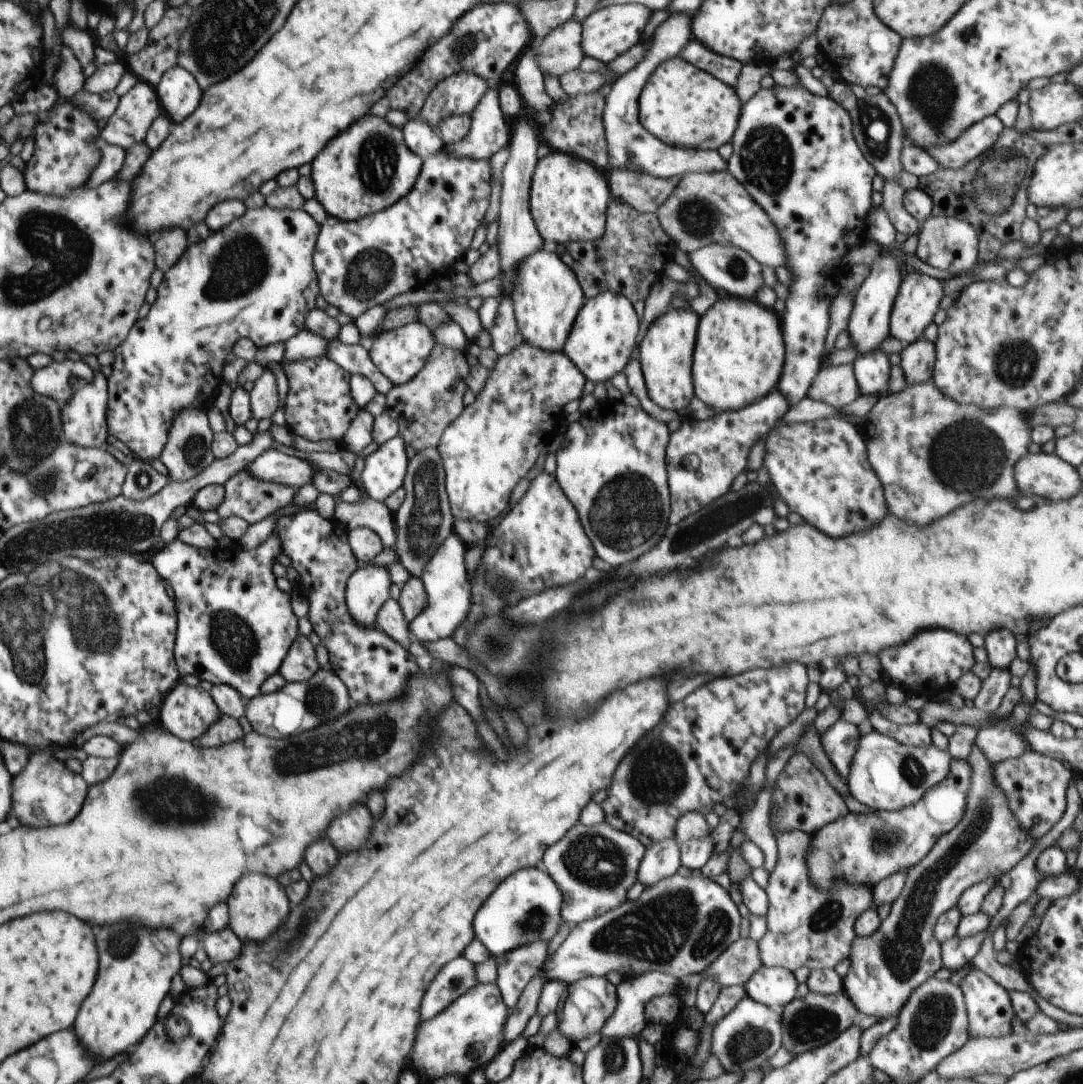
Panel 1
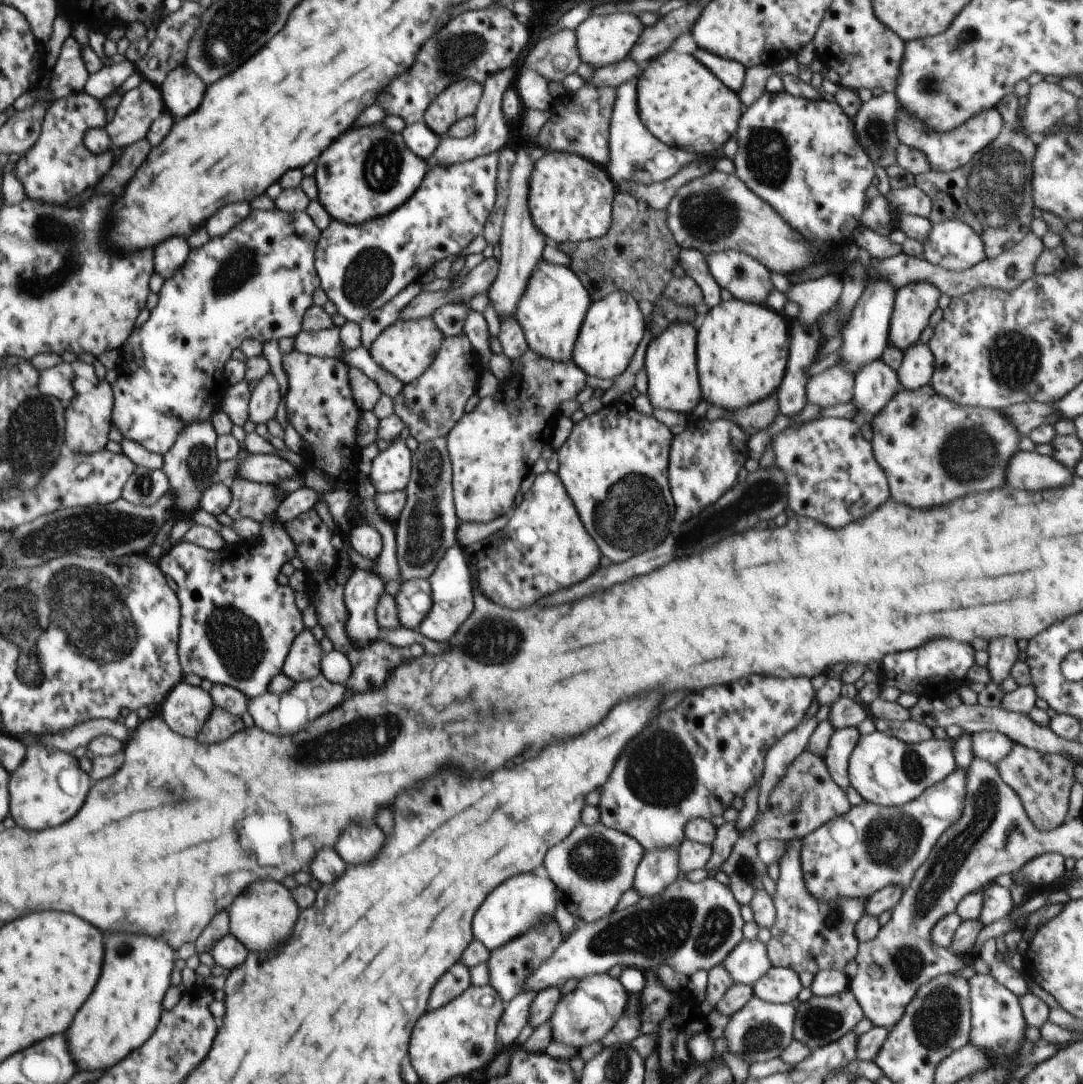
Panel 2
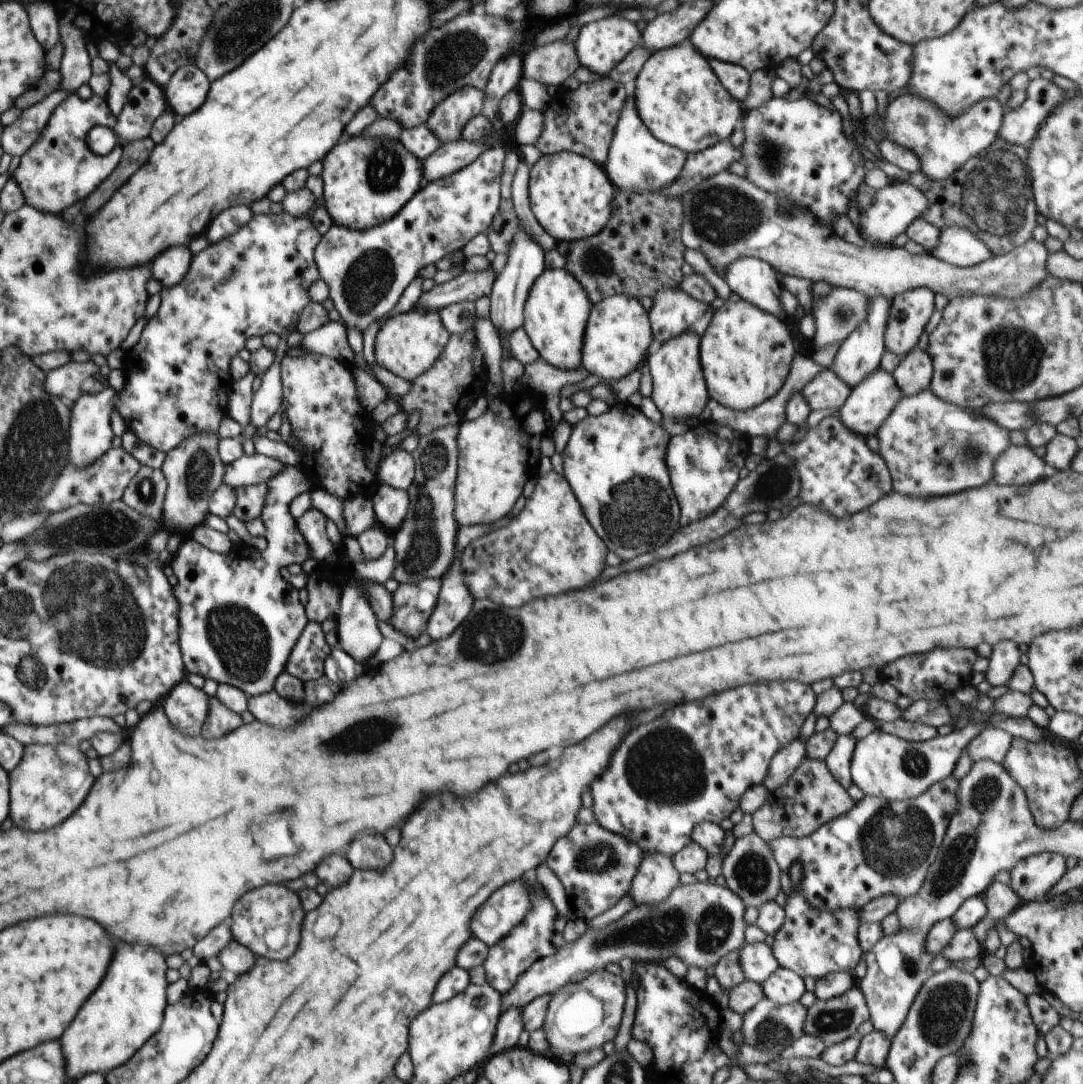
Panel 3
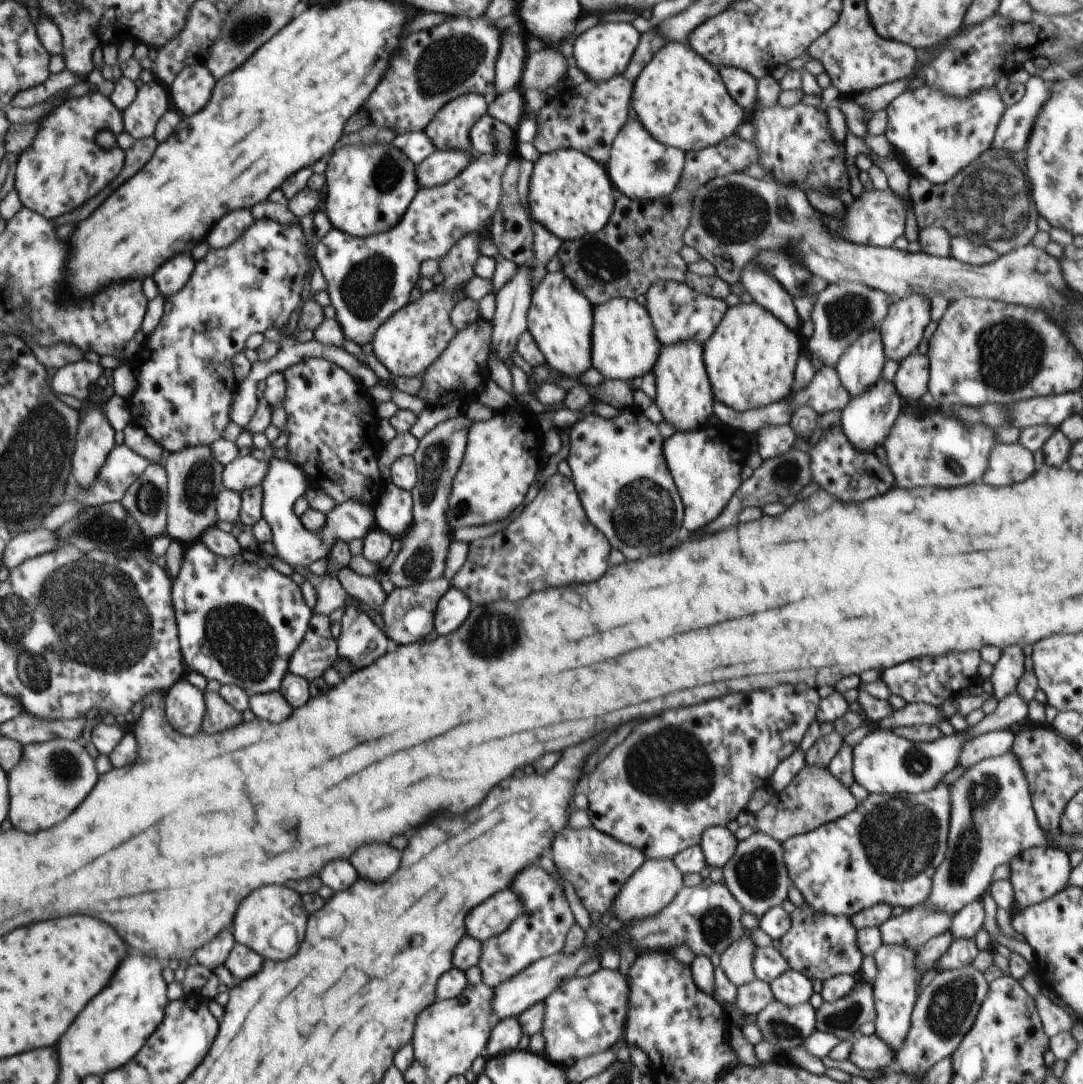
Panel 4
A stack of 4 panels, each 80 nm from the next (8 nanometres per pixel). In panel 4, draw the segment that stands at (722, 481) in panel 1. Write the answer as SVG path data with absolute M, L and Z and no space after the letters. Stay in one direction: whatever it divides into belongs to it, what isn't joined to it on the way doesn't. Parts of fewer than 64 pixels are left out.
M710 423L692 432L676 431L664 440L663 457L684 500L684 528L688 532L704 528L726 508L743 482L740 473L750 452L753 452L751 438L724 424Z

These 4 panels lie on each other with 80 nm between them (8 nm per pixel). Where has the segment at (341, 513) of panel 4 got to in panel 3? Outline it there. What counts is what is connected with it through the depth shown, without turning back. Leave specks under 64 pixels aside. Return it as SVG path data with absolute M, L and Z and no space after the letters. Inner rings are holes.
M286 465L278 476L272 476L266 484L268 494L261 514L266 528L266 549L260 551L241 543L233 545L228 554L219 554L186 537L178 552L165 564L171 567L176 576L173 590L180 606L179 646L186 673L198 674L218 684L234 686L248 698L273 691L276 678L285 672L294 644L308 625L305 608L299 600L299 590L284 580L280 573L283 567L288 567L291 563L300 564L310 558L310 548L298 532L296 519L290 514L289 508L296 496L310 491L314 484L297 466ZM353 495L344 501L344 522L345 536L349 537L360 536L364 530L373 528L377 521L370 497Z

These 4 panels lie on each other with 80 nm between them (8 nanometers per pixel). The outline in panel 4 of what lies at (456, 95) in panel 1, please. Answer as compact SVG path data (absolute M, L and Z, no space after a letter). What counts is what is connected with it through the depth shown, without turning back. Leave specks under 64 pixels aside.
M468 93L447 102L425 128L426 136L438 151L465 151L470 155L473 150L470 131L479 118L487 113L489 98L476 93Z

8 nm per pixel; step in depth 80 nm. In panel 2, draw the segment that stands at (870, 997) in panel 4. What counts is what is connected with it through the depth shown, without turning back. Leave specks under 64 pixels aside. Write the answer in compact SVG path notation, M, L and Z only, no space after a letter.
M846 990L841 994L828 997L818 997L813 995L808 1002L796 1003L796 1020L794 1020L794 1040L805 1044L814 1051L822 1046L837 1042L846 1034L849 1034L855 1026L864 1018L862 1008L858 1006L854 994Z

